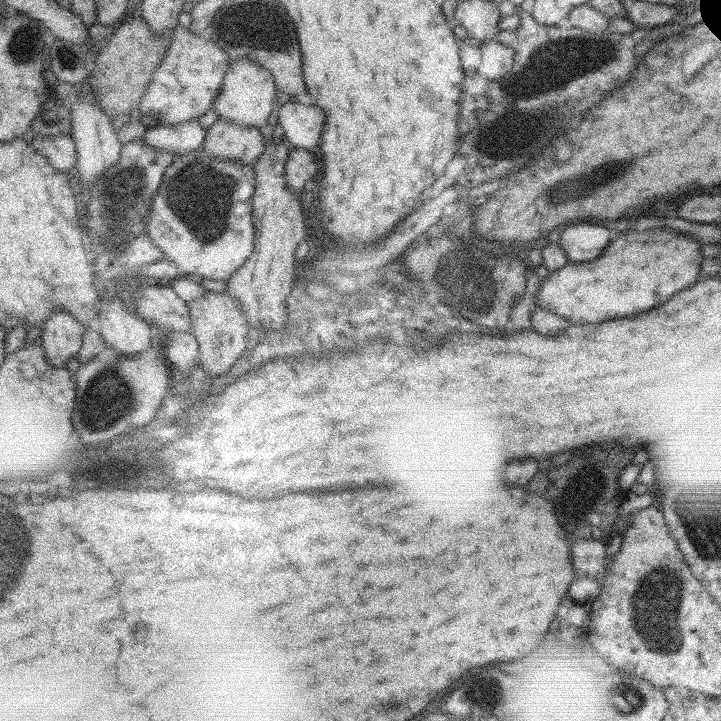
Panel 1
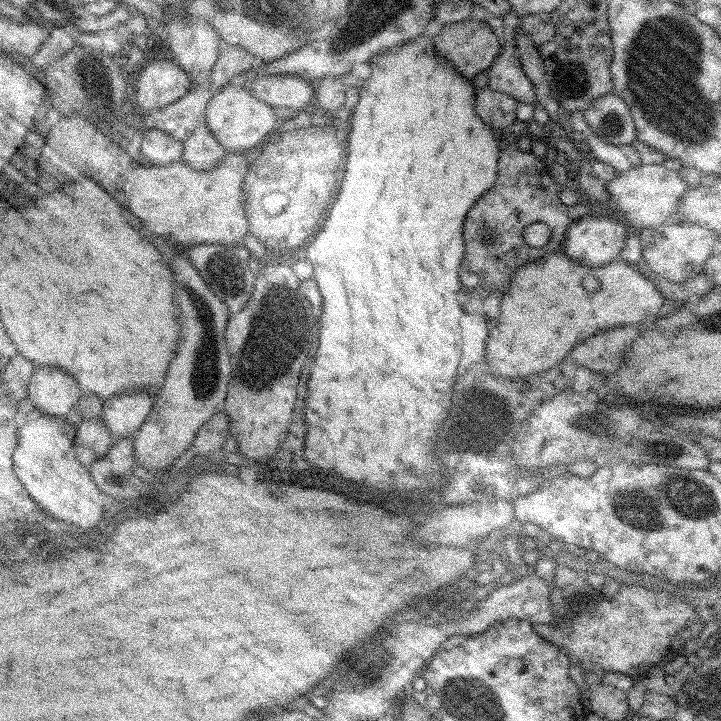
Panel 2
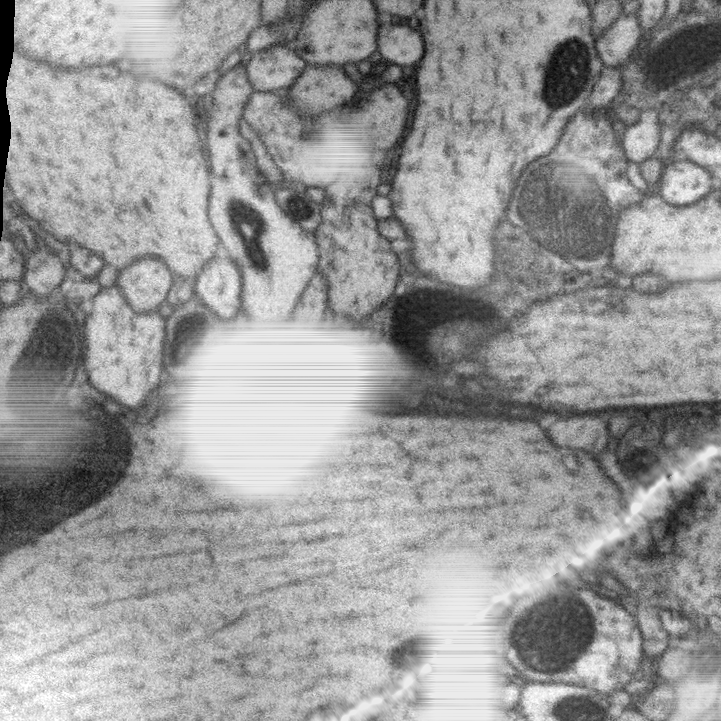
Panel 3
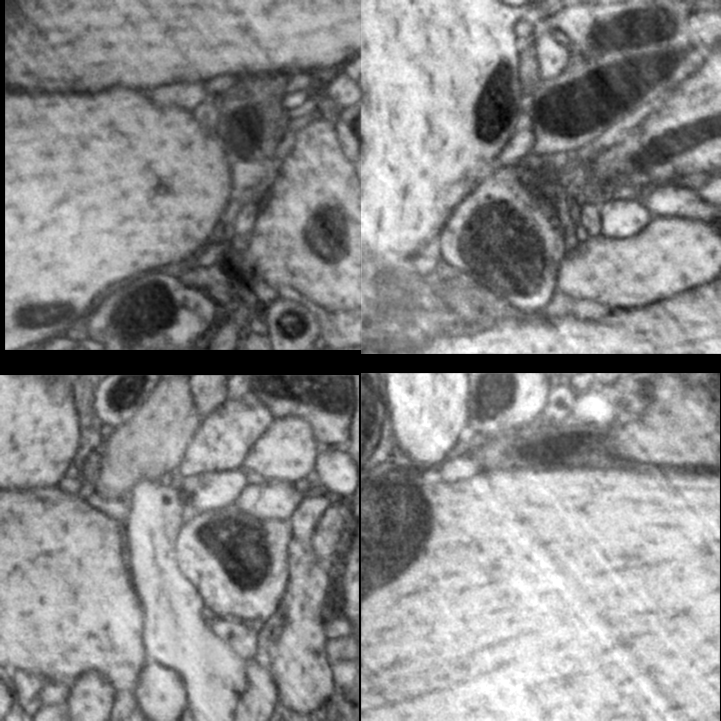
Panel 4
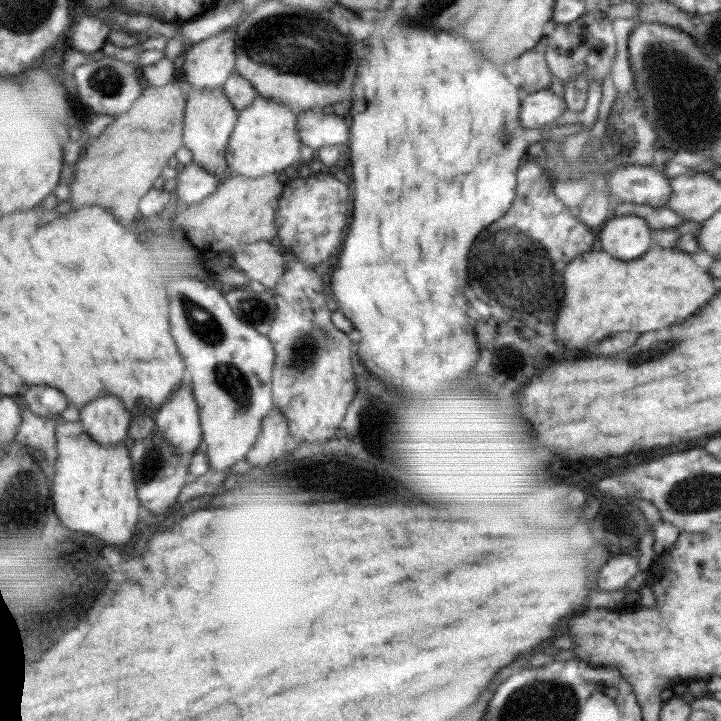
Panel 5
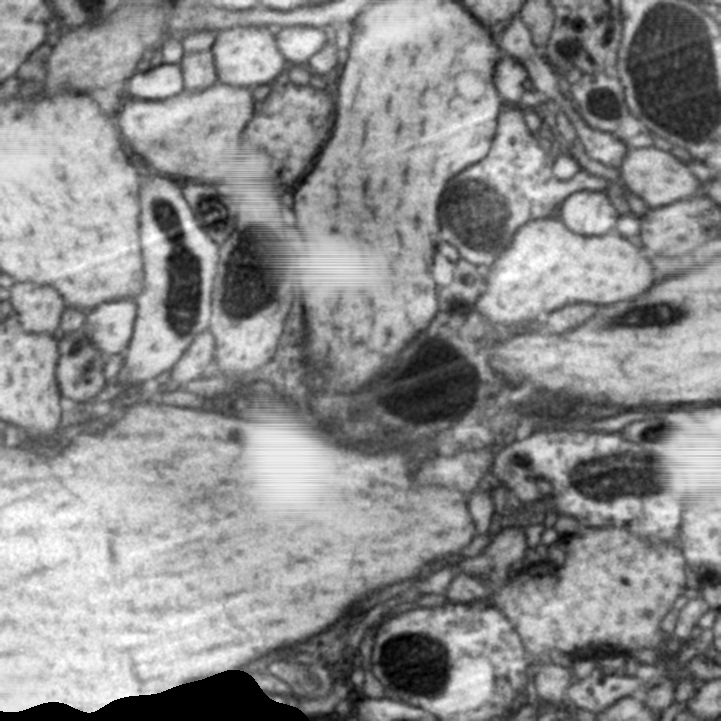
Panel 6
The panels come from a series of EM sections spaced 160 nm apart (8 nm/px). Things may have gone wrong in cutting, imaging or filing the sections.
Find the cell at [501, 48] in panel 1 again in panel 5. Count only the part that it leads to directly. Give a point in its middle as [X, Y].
[540, 109]

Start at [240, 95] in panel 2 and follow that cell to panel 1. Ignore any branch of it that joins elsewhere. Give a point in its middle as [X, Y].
[249, 91]

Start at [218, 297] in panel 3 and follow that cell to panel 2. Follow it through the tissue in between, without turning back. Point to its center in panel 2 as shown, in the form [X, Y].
[124, 416]

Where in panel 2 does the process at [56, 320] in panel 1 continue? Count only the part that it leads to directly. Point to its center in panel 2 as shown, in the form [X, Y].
[55, 392]

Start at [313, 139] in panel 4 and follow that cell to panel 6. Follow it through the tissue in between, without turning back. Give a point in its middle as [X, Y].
[609, 596]

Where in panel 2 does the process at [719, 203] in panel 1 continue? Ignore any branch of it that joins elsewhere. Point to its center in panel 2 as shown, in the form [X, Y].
[649, 196]

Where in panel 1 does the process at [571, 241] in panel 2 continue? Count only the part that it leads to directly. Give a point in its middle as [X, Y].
[582, 243]

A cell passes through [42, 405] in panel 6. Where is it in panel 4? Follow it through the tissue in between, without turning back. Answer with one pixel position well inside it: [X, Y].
[429, 405]

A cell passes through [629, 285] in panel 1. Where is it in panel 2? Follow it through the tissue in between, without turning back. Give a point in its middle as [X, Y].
[547, 313]

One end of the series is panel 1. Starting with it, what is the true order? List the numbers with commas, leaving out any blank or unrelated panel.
1, 4, 3, 5, 6, 2

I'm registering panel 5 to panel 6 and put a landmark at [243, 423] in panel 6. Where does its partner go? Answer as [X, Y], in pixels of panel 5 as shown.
[321, 515]

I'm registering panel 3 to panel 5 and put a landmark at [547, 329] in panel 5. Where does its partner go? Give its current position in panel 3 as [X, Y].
[586, 267]

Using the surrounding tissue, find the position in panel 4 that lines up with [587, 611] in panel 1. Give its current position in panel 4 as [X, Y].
[262, 224]

